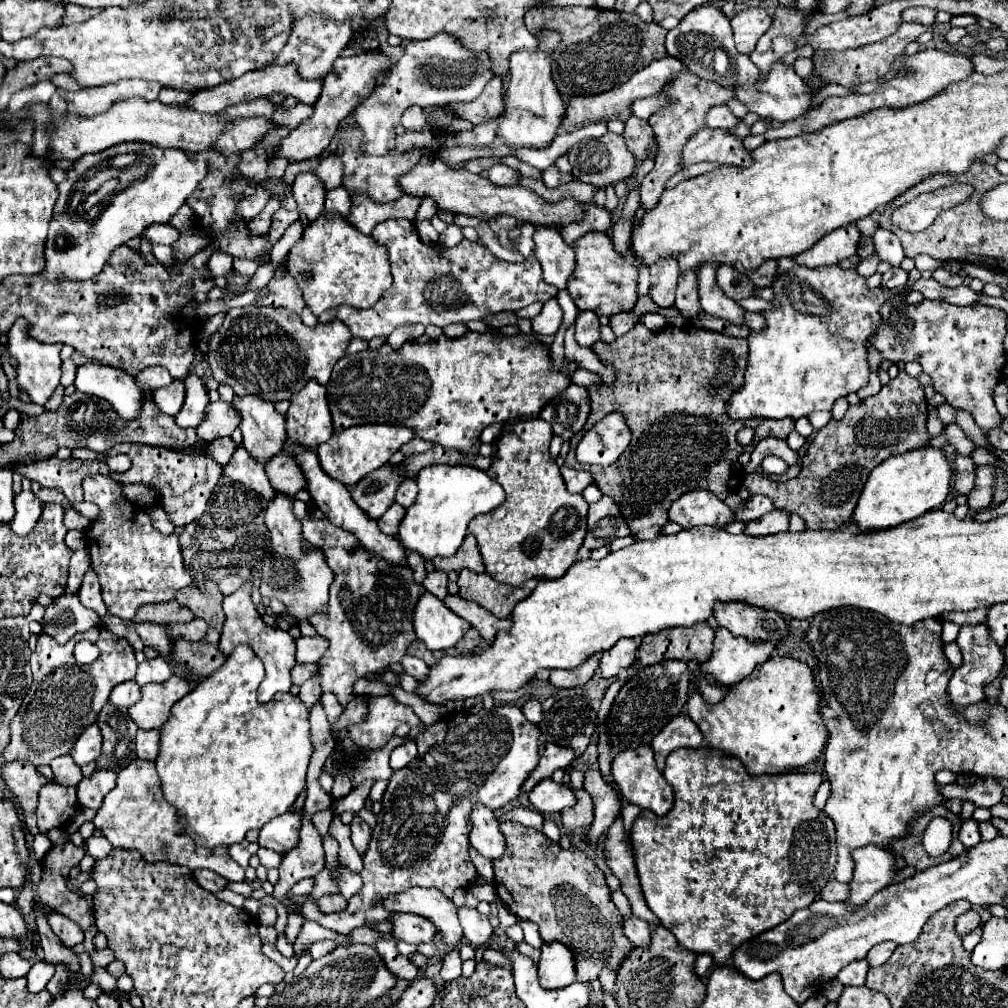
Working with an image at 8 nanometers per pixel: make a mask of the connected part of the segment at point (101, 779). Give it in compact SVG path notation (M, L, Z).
M98 769L98 771L94 771L92 777L84 777L78 783L78 801L82 807L96 811L96 809L100 809L106 793L112 791L114 787L116 787L116 773Z

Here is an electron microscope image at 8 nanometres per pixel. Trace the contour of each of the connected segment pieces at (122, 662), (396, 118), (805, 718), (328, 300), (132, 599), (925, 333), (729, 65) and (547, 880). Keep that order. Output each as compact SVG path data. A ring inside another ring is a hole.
M94 627L94 629L86 631L86 633L76 635L64 647L62 645L56 645L56 641L52 641L52 637L48 637L46 633L38 635L36 649L34 649L34 653L30 657L30 667L32 667L32 673L34 673L34 683L32 683L30 691L26 693L26 697L22 701L22 707L18 709L16 717L10 723L12 739L10 739L8 747L4 749L2 759L4 761L28 761L32 765L50 765L50 761L54 757L68 755L70 749L74 747L76 739L80 737L80 733L96 721L100 709L108 703L110 691L118 683L128 681L128 679L134 679L138 661L134 659L134 649L132 649L132 645L126 639L120 639L120 637L112 635L112 633L108 633L108 629L104 629L104 627ZM82 639L92 641L100 649L100 657L94 663L90 663L90 665L78 665L76 659L74 659L74 655L72 655L74 645L78 641L82 641Z
M438 33L424 41L408 41L402 59L386 73L382 87L378 85L354 111L354 125L364 133L364 155L384 155L392 151L392 129L400 125L400 117L408 107L418 105L428 109L436 105L442 107L458 101L472 101L482 93L484 85L492 77L492 59L488 53L474 53L466 49L452 33Z
M774 655L716 705L706 705L700 695L690 695L688 715L702 731L706 743L728 755L736 755L750 775L782 775L820 759L828 743L828 727L822 719L824 693L818 689L812 669L798 659Z
M326 213L310 223L302 239L292 245L286 267L304 291L304 301L316 317L338 305L368 309L392 285L386 245L378 243L372 235L360 233L340 213Z
M88 475L82 481L84 497L100 507L100 515L86 531L86 549L92 559L92 569L100 577L102 599L110 611L120 619L132 619L136 609L144 603L160 603L174 599L174 593L188 587L192 577L182 563L178 537L162 535L152 527L146 513L136 511L128 501L116 505L122 497L122 487L108 475Z
M924 299L922 303L904 305L902 309L894 309L888 319L882 319L878 325L878 333L870 337L870 345L878 349L884 355L884 359L888 359L890 363L918 361L924 373L932 377L932 385L936 387L936 391L942 393L952 407L970 411L976 425L984 433L990 433L990 429L1000 427L1002 423L1002 415L998 413L994 399L992 399L992 389L1000 381L1002 367L1006 365L1006 353L1002 347L1004 335L1006 335L1006 313L1002 309L980 305L980 303L958 307L946 301Z
M702 5L698 9L692 9L678 27L668 31L666 35L666 51L672 53L672 57L680 57L684 65L688 65L688 71L696 73L702 79L716 81L724 87L732 87L734 97L742 101L748 111L756 113L762 119L774 119L780 123L804 117L808 111L820 107L820 103L814 103L816 91L808 85L804 77L800 77L792 65L786 65L782 61L776 61L770 71L764 75L748 55L738 53L734 39L732 39L732 29L728 17L712 7L712 5Z
M506 821L500 823L500 831L506 837L506 853L494 861L494 887L504 907L520 919L534 921L546 943L558 941L572 951L576 981L598 979L604 965L618 973L634 945L624 935L624 919L612 901L604 873L580 849L564 851L532 827Z

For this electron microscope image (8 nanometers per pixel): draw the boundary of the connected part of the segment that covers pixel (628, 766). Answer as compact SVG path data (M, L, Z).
M642 745L642 749L620 751L612 761L612 777L620 789L620 795L628 803L638 805L640 809L654 811L656 815L666 815L674 807L674 791L668 785L668 781L664 779L664 775L656 769L654 753L648 745Z

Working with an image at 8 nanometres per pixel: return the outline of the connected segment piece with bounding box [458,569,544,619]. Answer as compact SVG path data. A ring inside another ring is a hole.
M462 569L458 575L460 597L466 601L478 603L480 607L488 609L492 615L496 615L500 619L510 619L516 603L526 599L534 591L532 587L540 581L544 581L544 579L534 577L530 583L512 587L512 585L498 583L488 573L472 573L468 569Z

